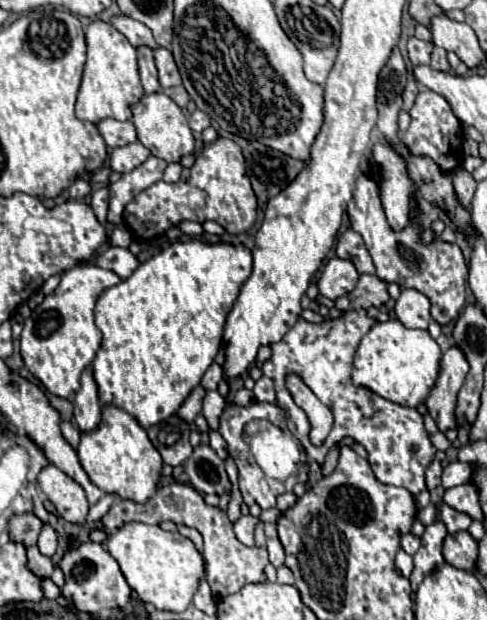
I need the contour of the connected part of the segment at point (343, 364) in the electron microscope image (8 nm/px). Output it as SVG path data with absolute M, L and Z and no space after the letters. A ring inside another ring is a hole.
M364 309L346 311L340 319L324 321L320 325L312 325L306 323L304 319L298 319L298 323L284 335L280 343L270 345L272 359L264 363L262 371L274 381L276 403L286 413L286 423L290 431L292 431L292 417L302 415L302 409L294 405L290 393L286 391L284 375L298 373L302 375L304 383L314 391L314 395L334 415L334 427L320 449L328 453L334 445L342 443L342 439L352 437L368 451L368 463L372 465L374 475L380 483L404 487L412 495L418 495L420 491L426 489L424 471L434 461L436 455L436 447L432 445L428 431L424 429L424 417L412 407L396 405L372 393L370 389L354 387L350 379L352 357L356 353L356 347L362 335L368 333L374 323L376 319L370 319Z

